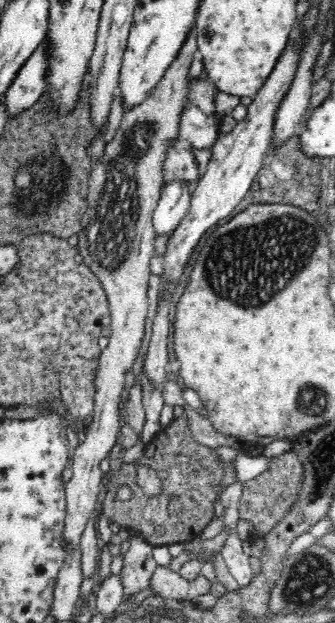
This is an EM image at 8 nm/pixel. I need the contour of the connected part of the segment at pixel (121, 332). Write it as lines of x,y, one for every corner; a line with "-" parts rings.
192,28
185,45
178,53
178,58
169,66
164,76
158,81
158,84
148,92
148,96
134,106
128,107
122,116
120,126
116,130
116,135
112,142
104,144
102,154
98,160
104,162
106,166
106,181
103,193
97,204
90,204
88,212
83,214
86,218
80,218
81,229
77,232
79,253
84,258
89,270
99,279
106,292
112,322
112,335
109,337
109,344
104,350
101,350
98,358
98,366
94,376
94,407
91,413
91,420
87,430
84,432
86,438
84,442
73,451
72,460
72,478
65,484
66,518
63,528
63,540
66,551
79,549
83,532
85,531
88,521
95,516
96,502
98,502
98,492
102,482
103,472
100,469
101,461
110,452
118,432
122,426
122,392
124,392
124,378
126,372
133,368
133,362
139,355
140,345
145,335
146,314
148,311
148,296
150,272
150,259
154,254
154,240
157,236
153,223
153,212
160,194
160,188
164,184
163,164
166,160
167,148
179,137
180,121
184,112
186,103
189,99
188,83
186,83
186,74
190,68
190,62
194,61
196,54
199,52
197,47
197,38

